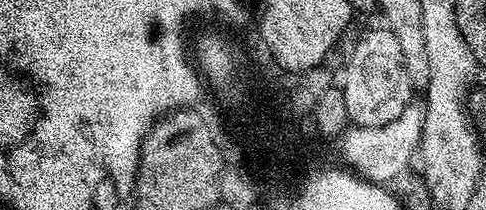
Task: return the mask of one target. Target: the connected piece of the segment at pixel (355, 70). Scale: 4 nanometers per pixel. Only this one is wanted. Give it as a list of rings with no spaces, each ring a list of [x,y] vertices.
[[[381,27],[381,29],[368,30],[355,43],[354,50],[349,50],[346,64],[340,73],[340,88],[344,95],[346,120],[351,126],[384,127],[384,123],[392,123],[392,119],[400,119],[400,115],[404,115],[404,111],[412,103],[412,97],[410,97],[412,88],[404,67],[399,40],[390,29]]]

